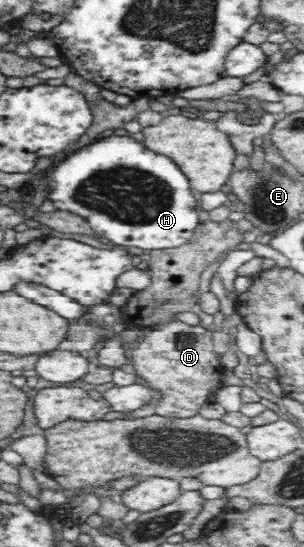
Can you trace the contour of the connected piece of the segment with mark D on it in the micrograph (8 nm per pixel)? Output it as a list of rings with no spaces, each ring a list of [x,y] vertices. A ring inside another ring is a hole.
[[[181,320],[167,321],[156,329],[147,328],[132,350],[132,364],[139,381],[147,382],[160,398],[155,414],[169,419],[190,418],[199,413],[204,402],[224,387],[221,375],[225,368],[213,351],[212,328],[189,325]]]

